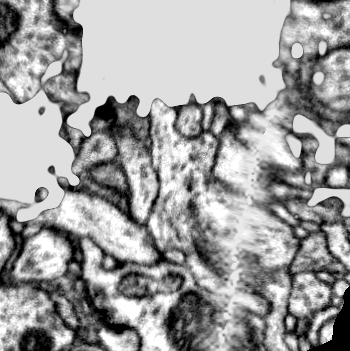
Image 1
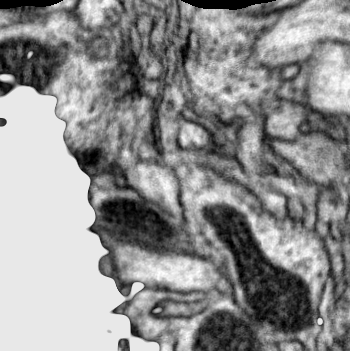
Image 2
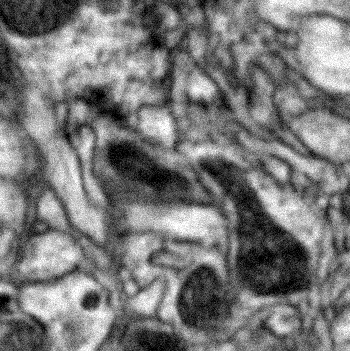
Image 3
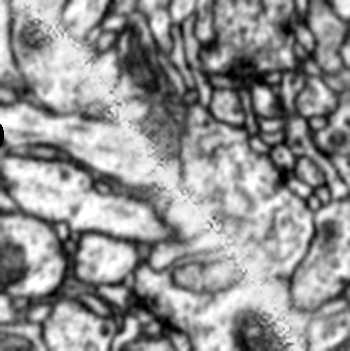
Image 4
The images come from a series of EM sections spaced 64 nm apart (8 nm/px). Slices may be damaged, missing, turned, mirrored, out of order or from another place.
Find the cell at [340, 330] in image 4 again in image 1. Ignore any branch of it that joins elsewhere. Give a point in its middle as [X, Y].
[312, 297]

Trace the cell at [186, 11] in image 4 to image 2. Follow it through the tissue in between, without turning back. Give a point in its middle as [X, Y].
[170, 111]

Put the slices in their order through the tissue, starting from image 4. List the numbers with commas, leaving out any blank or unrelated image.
4, 1, 2, 3

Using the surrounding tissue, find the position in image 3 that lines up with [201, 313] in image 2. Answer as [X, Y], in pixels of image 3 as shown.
[190, 266]

